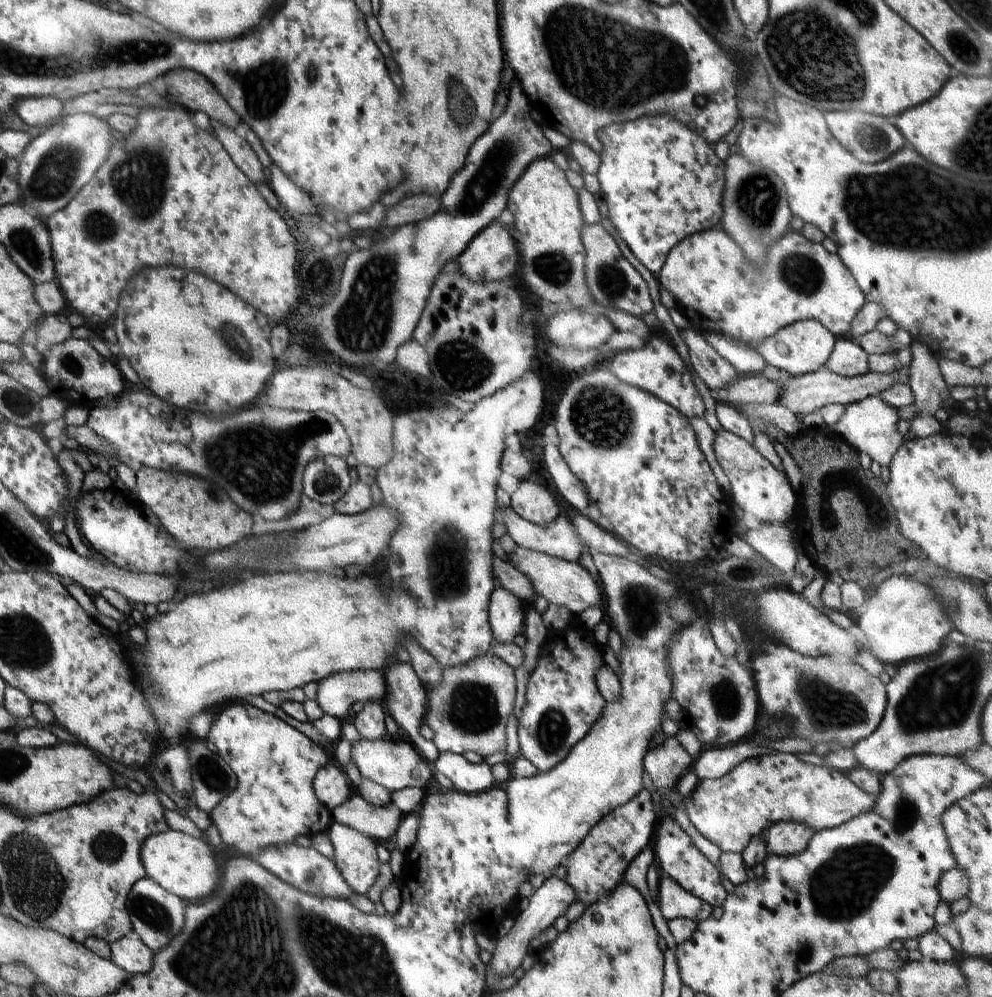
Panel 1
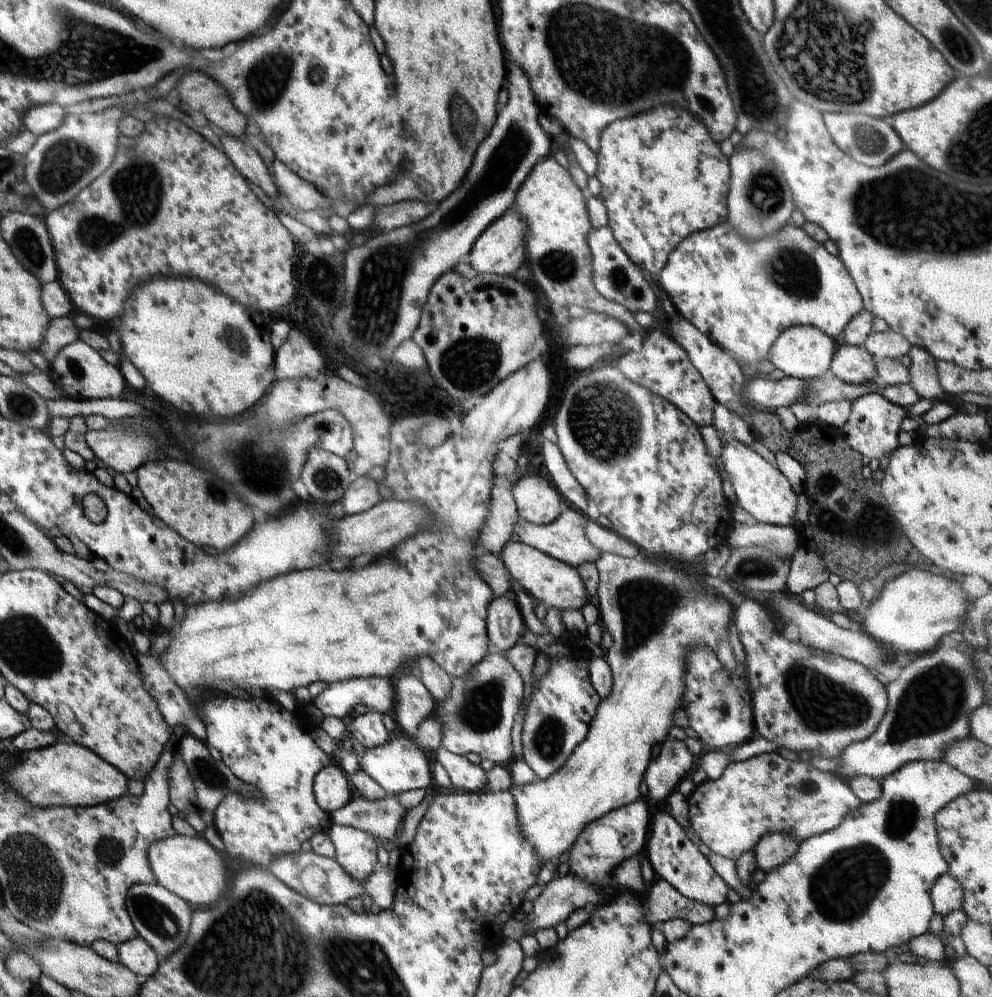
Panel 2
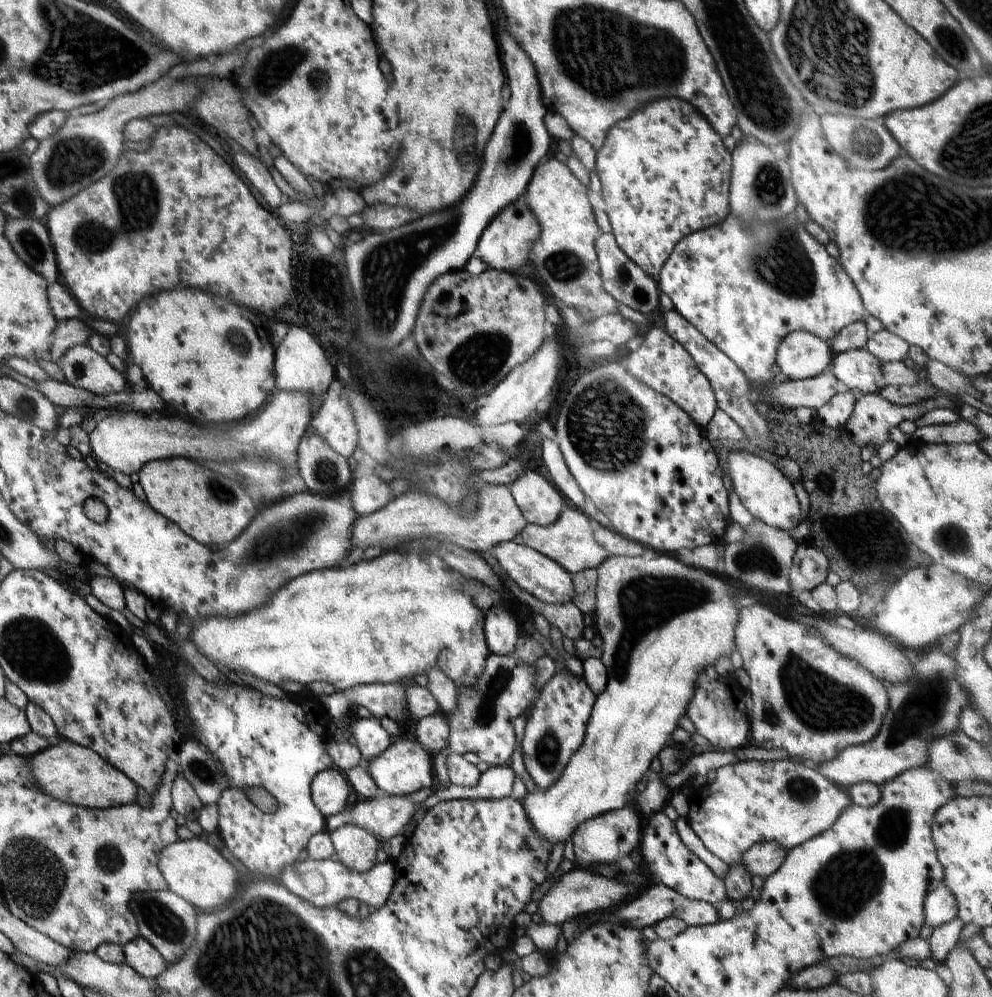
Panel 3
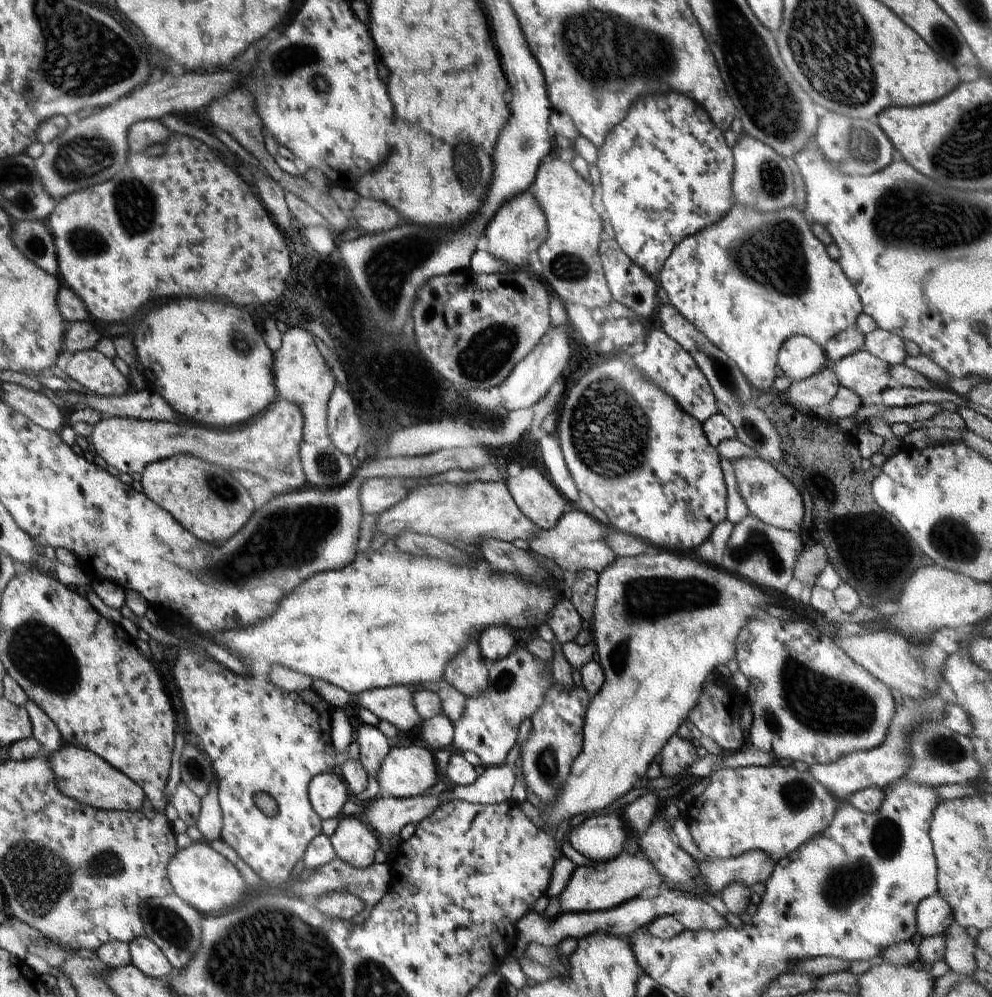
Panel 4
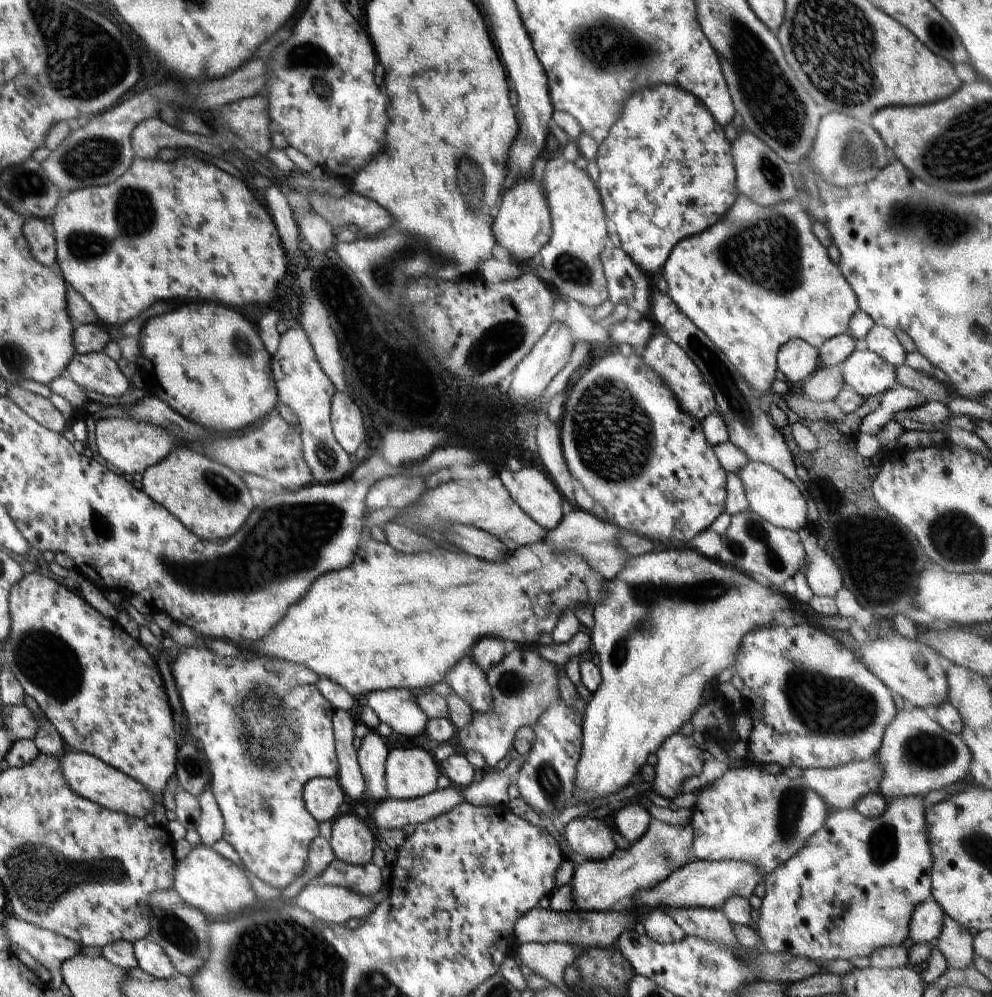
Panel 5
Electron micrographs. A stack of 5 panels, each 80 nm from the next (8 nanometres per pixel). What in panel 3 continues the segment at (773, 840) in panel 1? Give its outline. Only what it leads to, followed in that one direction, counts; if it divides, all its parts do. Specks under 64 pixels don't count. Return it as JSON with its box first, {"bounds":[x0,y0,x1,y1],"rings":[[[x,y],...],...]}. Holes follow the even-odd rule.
{"bounds":[739,843,787,879],"rings":[[[756,843],[741,856],[739,864],[753,877],[760,876],[765,879],[779,869],[787,854],[776,843]]]}

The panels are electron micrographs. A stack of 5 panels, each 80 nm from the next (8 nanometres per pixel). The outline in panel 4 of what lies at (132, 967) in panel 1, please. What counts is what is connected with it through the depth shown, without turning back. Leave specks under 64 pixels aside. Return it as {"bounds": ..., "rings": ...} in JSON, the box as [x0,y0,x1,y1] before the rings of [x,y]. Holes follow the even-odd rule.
{"bounds":[129,937,175,979],"rings":[[[138,937],[129,942],[133,965],[146,976],[166,979],[175,971],[166,955],[148,937]]]}

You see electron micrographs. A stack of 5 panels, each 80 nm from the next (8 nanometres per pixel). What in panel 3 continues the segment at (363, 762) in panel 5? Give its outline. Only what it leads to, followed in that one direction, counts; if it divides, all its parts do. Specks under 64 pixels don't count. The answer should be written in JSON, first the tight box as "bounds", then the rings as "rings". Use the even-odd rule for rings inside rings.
{"bounds":[347,718,392,761],"rings":[[[356,718],[356,722],[347,721],[349,736],[356,738],[356,746],[361,756],[368,761],[382,754],[392,743],[392,737],[380,725],[380,720]]]}

